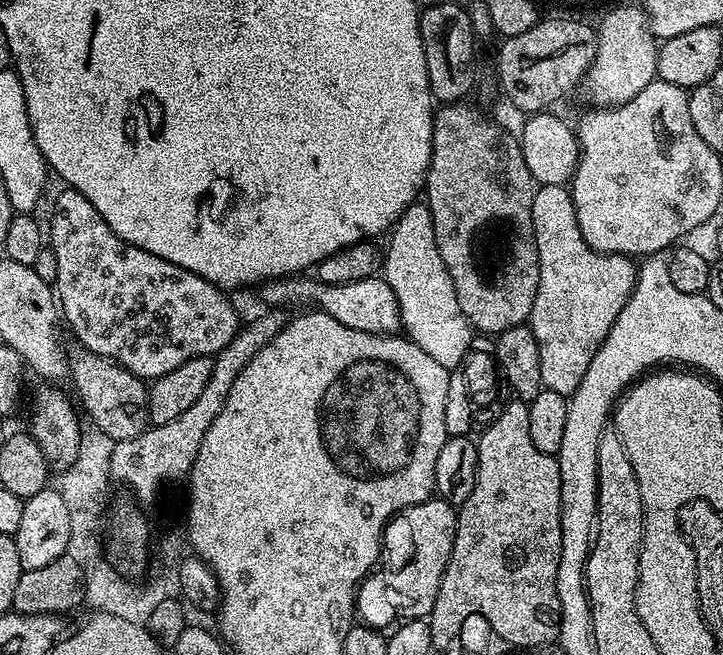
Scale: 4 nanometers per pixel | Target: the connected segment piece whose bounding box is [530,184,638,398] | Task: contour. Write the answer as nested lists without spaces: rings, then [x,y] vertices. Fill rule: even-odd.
[[[542,184],[533,191],[532,225],[540,273],[530,327],[538,342],[544,388],[567,398],[578,390],[586,366],[622,314],[638,268],[629,257],[594,251],[582,238],[571,191],[563,184]]]

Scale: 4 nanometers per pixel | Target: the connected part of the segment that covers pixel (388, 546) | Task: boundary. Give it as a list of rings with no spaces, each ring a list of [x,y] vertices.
[[[433,498],[402,509],[388,521],[376,572],[380,576],[377,593],[382,601],[386,625],[431,616],[434,598],[438,598],[438,586],[442,586],[444,571],[454,550],[456,514],[453,505]]]

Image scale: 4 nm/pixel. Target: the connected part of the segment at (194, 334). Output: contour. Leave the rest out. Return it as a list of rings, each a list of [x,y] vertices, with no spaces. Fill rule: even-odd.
[[[69,187],[63,191],[56,196],[56,205],[52,208],[52,232],[50,228],[50,247],[58,258],[54,295],[63,319],[66,324],[68,319],[75,339],[84,348],[116,361],[141,380],[151,382],[178,370],[178,366],[190,362],[190,358],[215,357],[228,345],[242,327],[242,319],[228,301],[227,291],[182,266],[174,266],[174,262],[166,262],[126,243],[106,226],[106,218],[102,218],[82,194]]]

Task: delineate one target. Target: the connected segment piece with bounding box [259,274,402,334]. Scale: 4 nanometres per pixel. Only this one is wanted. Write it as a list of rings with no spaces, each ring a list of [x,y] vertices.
[[[297,274],[265,283],[259,292],[261,298],[268,303],[265,305],[308,304],[304,306],[311,306],[313,309],[330,314],[330,318],[338,318],[342,326],[350,326],[354,330],[396,334],[402,328],[398,298],[394,298],[394,290],[390,290],[390,286],[380,274],[362,278],[362,282],[346,282],[342,286],[330,286],[311,275]]]

